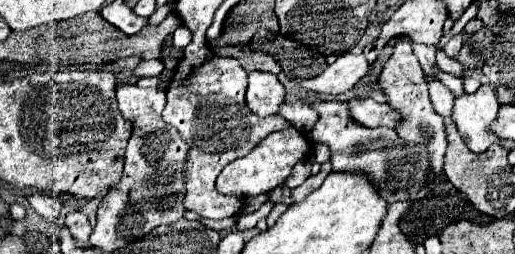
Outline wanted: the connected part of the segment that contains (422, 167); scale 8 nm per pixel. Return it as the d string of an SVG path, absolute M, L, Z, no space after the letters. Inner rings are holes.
M316 100L308 102L318 112L318 122L310 130L314 142L326 144L332 152L332 168L336 172L362 172L366 174L386 198L388 204L408 198L422 198L426 192L422 184L428 174L426 150L418 144L404 142L392 128L364 128L348 116L348 104L338 100Z

